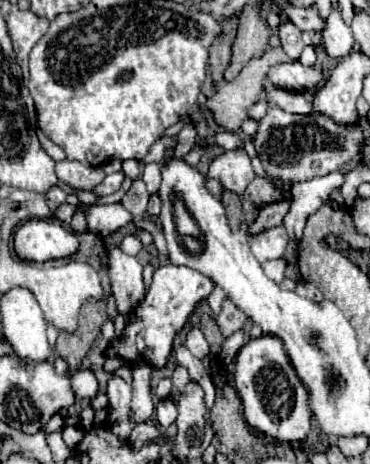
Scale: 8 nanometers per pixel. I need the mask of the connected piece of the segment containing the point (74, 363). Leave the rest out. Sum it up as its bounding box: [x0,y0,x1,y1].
[56,300,108,376]

